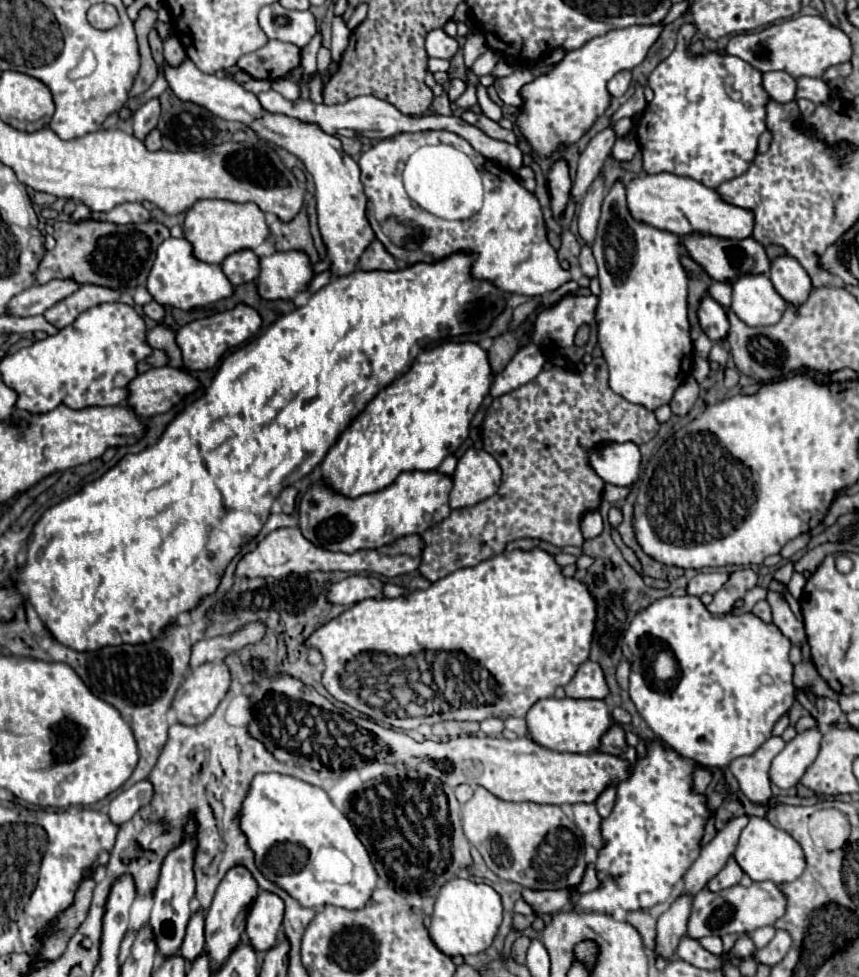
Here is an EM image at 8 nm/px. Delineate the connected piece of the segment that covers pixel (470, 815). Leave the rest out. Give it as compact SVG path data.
M476 788L474 796L462 806L462 826L464 834L472 846L478 848L486 866L500 878L516 882L530 890L560 890L560 888L578 888L584 872L584 846L580 842L580 830L576 824L560 810L560 806L534 804L534 802L504 802L490 794L486 788Z

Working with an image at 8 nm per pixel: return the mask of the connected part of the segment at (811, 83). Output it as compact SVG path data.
M798 78L796 80L796 98L806 98L806 100L812 100L814 104L828 102L826 86L828 84L820 78Z

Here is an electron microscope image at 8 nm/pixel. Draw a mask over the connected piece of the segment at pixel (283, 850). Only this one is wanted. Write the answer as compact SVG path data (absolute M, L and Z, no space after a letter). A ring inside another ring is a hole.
M276 772L256 774L238 812L238 824L250 850L254 852L258 870L270 882L298 900L300 906L322 908L332 904L346 910L358 910L368 902L378 880L370 856L356 838L348 818L330 802L322 788ZM322 846L338 848L350 858L354 864L350 882L336 884L316 876L314 858Z

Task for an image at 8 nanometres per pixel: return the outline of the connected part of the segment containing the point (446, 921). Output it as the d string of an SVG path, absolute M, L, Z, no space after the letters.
M456 878L444 884L436 898L430 924L430 938L448 956L480 954L492 944L500 922L502 922L500 896L486 884L474 884L470 880Z

